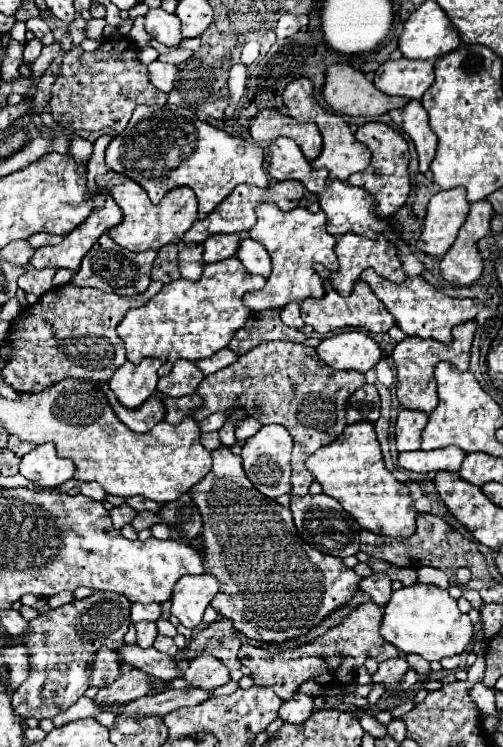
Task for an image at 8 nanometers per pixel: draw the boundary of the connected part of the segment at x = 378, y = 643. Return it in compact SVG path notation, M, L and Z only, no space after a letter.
M363 602L355 606L341 624L329 628L323 636L315 638L313 642L295 646L295 648L263 648L263 646L251 646L243 644L239 652L239 660L243 666L251 670L251 678L257 686L271 686L275 694L283 700L289 700L299 684L313 680L321 688L341 688L355 682L355 676L345 676L345 666L353 666L355 670L365 664L367 658L375 660L387 660L395 658L399 650L393 644L387 644L383 636L379 634L379 622L381 622L381 606L375 602Z

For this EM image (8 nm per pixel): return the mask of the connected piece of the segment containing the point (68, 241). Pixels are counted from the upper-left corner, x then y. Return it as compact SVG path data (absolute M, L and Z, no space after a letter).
M109 196L101 210L91 212L91 216L83 224L79 224L79 228L71 230L59 244L37 248L29 264L39 270L47 266L79 270L83 256L91 250L91 246L99 240L99 236L119 226L121 220L123 220L121 208Z

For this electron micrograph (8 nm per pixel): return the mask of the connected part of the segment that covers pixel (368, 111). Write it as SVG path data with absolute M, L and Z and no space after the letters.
M333 64L325 72L325 86L323 86L323 98L335 110L337 114L345 116L381 116L393 108L403 108L409 100L401 96L389 96L379 92L371 80L365 78L363 72L355 70L349 64Z

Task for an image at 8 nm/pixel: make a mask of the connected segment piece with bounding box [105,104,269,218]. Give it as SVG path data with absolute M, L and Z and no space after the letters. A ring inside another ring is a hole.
M165 104L163 108L135 108L127 128L111 140L105 152L105 164L141 184L153 204L159 204L173 186L189 186L199 200L199 218L205 218L215 210L237 184L245 182L259 188L267 188L269 184L265 150L261 146L235 138L229 132L199 120L195 112L173 104Z

